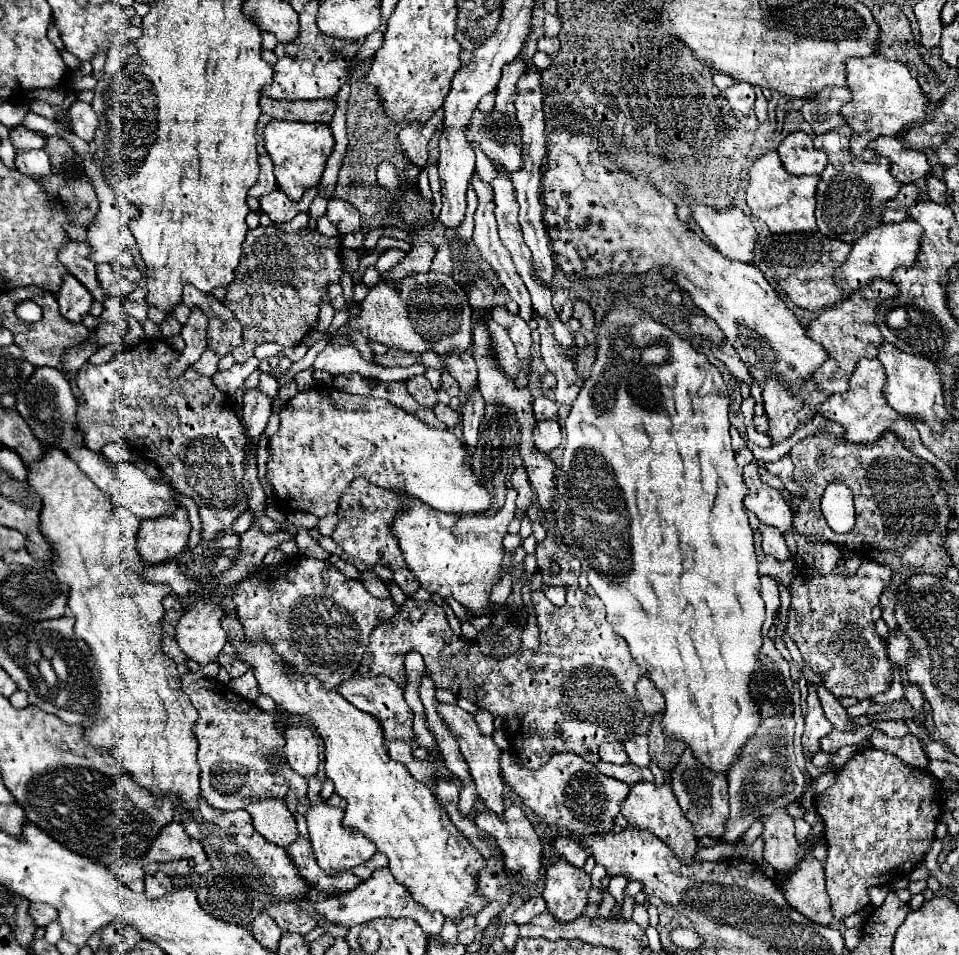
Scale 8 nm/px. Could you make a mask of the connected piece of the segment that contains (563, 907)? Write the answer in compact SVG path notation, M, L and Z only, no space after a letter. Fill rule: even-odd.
M557 860L547 868L543 898L557 920L579 918L587 906L589 890L591 876L567 860Z

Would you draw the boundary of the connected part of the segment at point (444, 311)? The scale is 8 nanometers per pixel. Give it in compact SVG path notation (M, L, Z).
M427 272L427 274L407 274L403 280L381 280L369 290L369 296L365 296L365 300L359 306L361 306L361 316L355 322L351 322L351 328L341 328L339 332L351 334L351 342L363 354L363 358L365 358L367 340L381 342L387 348L399 348L405 352L421 354L421 352L433 350L445 358L453 352L465 352L471 346L473 320L471 320L469 300L463 288L447 274Z

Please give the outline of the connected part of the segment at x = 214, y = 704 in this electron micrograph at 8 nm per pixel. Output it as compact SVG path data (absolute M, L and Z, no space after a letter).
M187 672L181 678L181 688L199 712L195 738L199 742L197 762L201 766L201 794L219 810L239 810L251 802L265 798L283 798L285 780L275 776L275 770L265 764L269 748L283 748L283 736L277 736L273 716L257 708L253 702L237 696L227 684L209 680L201 672Z

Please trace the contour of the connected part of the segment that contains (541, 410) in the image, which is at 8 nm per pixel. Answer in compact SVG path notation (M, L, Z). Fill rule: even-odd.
M541 396L541 398L535 398L533 412L535 412L537 420L553 420L553 418L557 418L557 404L553 400Z

